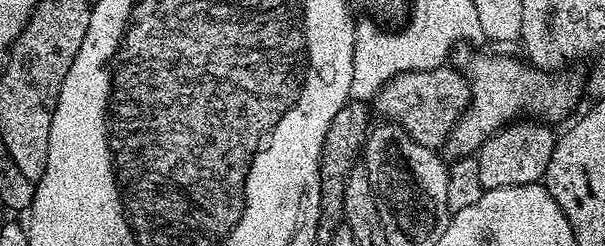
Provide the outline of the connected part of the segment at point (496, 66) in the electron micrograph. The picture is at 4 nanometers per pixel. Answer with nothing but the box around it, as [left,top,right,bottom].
[445,46,585,158]

